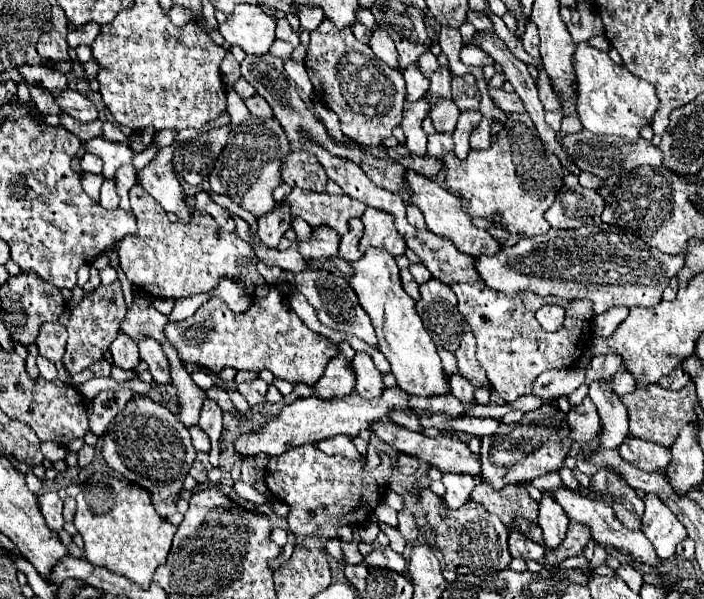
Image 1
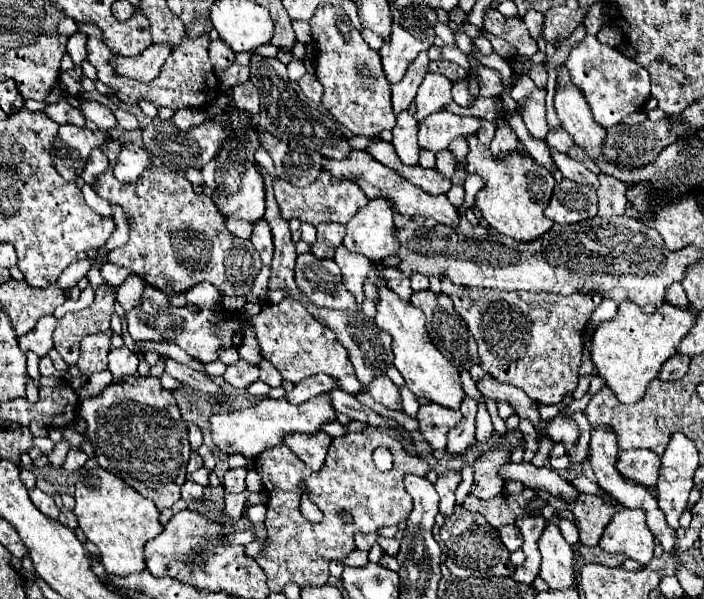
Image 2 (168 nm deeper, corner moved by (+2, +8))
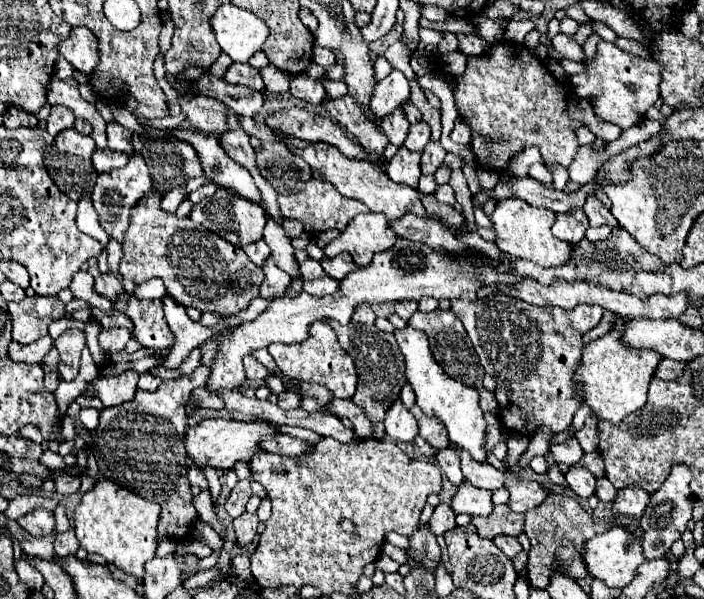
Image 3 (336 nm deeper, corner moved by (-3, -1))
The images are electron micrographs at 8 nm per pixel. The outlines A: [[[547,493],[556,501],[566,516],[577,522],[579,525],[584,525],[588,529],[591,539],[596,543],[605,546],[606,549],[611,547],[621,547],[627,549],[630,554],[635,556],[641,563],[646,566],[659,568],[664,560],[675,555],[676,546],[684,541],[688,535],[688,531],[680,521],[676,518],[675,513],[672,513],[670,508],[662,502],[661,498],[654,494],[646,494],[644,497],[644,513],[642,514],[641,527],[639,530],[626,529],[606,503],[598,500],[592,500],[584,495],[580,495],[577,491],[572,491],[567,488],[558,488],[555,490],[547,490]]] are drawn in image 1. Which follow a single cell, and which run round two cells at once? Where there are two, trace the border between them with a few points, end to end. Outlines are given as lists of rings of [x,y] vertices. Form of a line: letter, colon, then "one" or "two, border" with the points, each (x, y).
A: two, border (638, 531), (652, 545), (655, 554), (663, 560)

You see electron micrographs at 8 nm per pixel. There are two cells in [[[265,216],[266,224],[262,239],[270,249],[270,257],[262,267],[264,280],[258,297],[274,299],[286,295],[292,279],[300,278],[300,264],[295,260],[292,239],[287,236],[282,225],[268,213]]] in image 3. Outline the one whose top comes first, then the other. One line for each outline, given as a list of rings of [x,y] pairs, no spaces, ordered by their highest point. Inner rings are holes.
[[[268,213],[263,232],[263,240],[270,249],[270,257],[275,264],[292,279],[300,278],[300,264],[295,260],[295,250],[291,246],[292,239],[287,236],[280,223]]]
[[[271,257],[263,265],[264,280],[259,289],[258,297],[262,299],[274,299],[286,295],[286,290],[290,289],[292,278],[288,277],[283,270],[278,268]]]

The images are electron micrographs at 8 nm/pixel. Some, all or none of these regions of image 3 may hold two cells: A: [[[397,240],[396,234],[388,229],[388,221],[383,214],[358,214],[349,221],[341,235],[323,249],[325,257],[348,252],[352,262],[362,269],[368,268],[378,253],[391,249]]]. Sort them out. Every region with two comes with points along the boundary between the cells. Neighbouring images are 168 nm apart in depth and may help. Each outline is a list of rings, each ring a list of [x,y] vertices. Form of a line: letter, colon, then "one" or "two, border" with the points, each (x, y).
A: one

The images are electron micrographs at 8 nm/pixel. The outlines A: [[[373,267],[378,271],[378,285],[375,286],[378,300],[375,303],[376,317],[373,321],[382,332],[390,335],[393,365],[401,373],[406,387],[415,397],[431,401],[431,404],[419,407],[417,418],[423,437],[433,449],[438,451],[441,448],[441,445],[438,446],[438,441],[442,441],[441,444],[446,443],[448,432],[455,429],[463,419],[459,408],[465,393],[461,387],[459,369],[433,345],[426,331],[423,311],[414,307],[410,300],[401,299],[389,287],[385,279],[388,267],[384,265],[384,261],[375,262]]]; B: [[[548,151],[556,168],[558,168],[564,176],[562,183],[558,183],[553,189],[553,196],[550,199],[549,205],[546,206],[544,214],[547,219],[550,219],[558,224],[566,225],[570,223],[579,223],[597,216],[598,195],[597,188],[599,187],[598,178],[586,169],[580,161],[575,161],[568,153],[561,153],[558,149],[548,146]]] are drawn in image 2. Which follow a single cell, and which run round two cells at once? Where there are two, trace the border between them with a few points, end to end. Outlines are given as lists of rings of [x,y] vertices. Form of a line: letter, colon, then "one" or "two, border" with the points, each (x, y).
A: two, border (431, 402), (445, 406), (458, 409)
B: two, border (564, 178), (567, 177), (578, 182), (588, 182), (596, 188)

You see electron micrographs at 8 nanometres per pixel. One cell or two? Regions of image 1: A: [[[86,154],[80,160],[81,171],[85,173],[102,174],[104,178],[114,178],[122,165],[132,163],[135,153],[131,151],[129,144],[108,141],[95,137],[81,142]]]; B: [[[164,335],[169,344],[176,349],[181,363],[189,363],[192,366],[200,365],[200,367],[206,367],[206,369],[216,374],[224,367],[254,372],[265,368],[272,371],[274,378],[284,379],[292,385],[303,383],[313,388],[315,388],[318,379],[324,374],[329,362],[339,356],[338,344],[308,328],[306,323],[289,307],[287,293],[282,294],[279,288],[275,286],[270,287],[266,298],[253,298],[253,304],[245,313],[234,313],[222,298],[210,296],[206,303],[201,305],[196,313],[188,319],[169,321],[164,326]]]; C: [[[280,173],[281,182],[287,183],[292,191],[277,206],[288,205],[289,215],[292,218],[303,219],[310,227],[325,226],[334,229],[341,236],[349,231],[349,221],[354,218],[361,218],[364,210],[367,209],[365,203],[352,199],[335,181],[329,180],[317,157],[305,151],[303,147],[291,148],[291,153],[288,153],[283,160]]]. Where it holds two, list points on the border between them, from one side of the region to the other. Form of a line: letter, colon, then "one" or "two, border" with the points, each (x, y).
A: two, border (86, 152), (91, 152), (99, 158), (102, 162), (103, 172)
B: one
C: two, border (329, 180), (320, 191), (307, 190), (298, 186), (292, 188)

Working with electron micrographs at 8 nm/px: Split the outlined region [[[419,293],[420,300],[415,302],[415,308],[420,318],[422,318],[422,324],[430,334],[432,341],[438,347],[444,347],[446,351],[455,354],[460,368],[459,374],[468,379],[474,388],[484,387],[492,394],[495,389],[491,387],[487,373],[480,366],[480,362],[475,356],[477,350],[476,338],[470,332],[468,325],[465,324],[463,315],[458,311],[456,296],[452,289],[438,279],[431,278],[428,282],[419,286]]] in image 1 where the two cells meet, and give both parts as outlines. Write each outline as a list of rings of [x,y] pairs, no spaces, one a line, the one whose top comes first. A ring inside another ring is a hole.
[[[431,278],[428,282],[419,286],[420,300],[415,302],[415,308],[422,318],[424,328],[430,334],[430,338],[438,347],[444,347],[446,351],[455,354],[464,336],[465,322],[463,315],[457,308],[457,300],[452,289],[438,279]]]
[[[465,324],[464,336],[462,336],[462,342],[458,351],[455,353],[455,357],[458,360],[458,366],[460,368],[459,374],[465,379],[468,379],[469,383],[474,388],[484,387],[492,394],[495,389],[491,387],[487,373],[480,362],[476,359],[477,342],[476,338],[470,332],[467,324]]]

